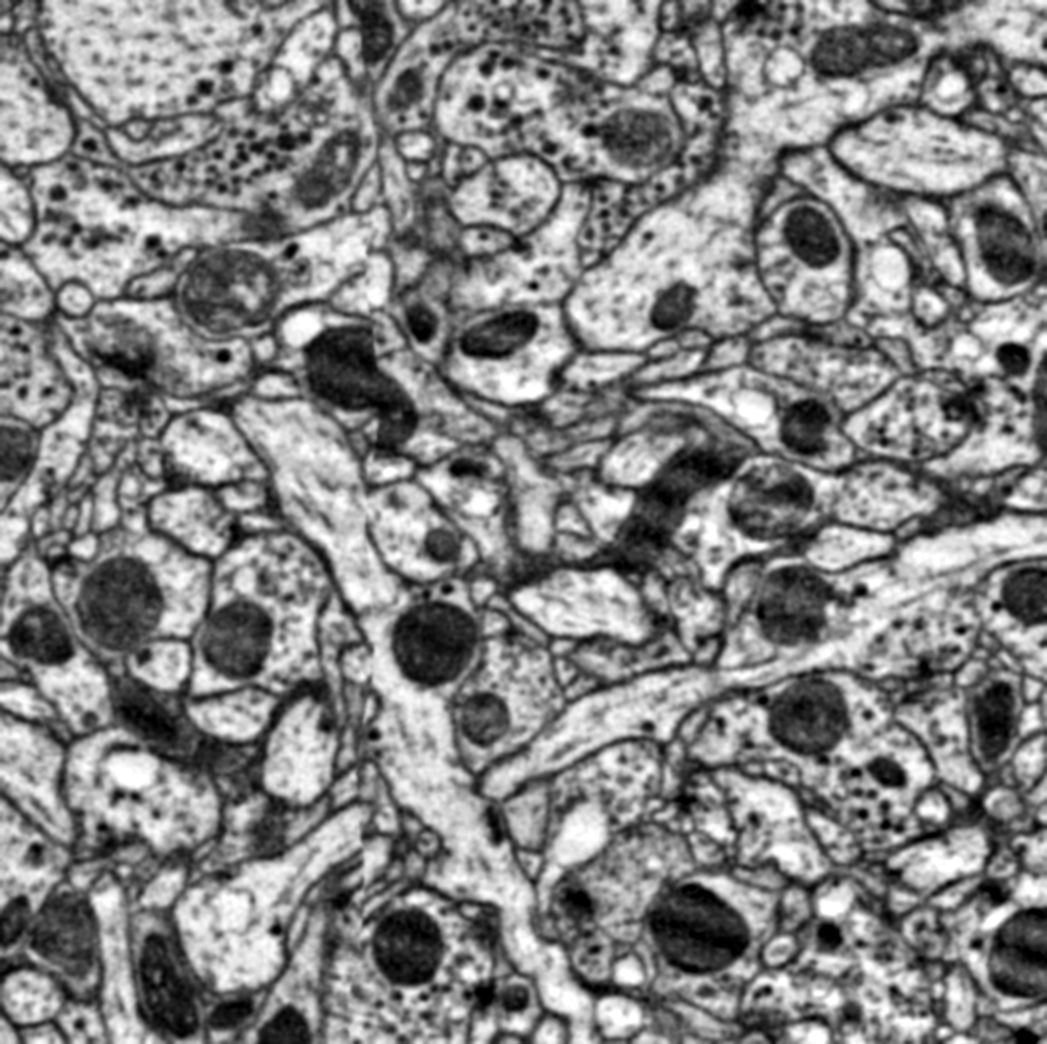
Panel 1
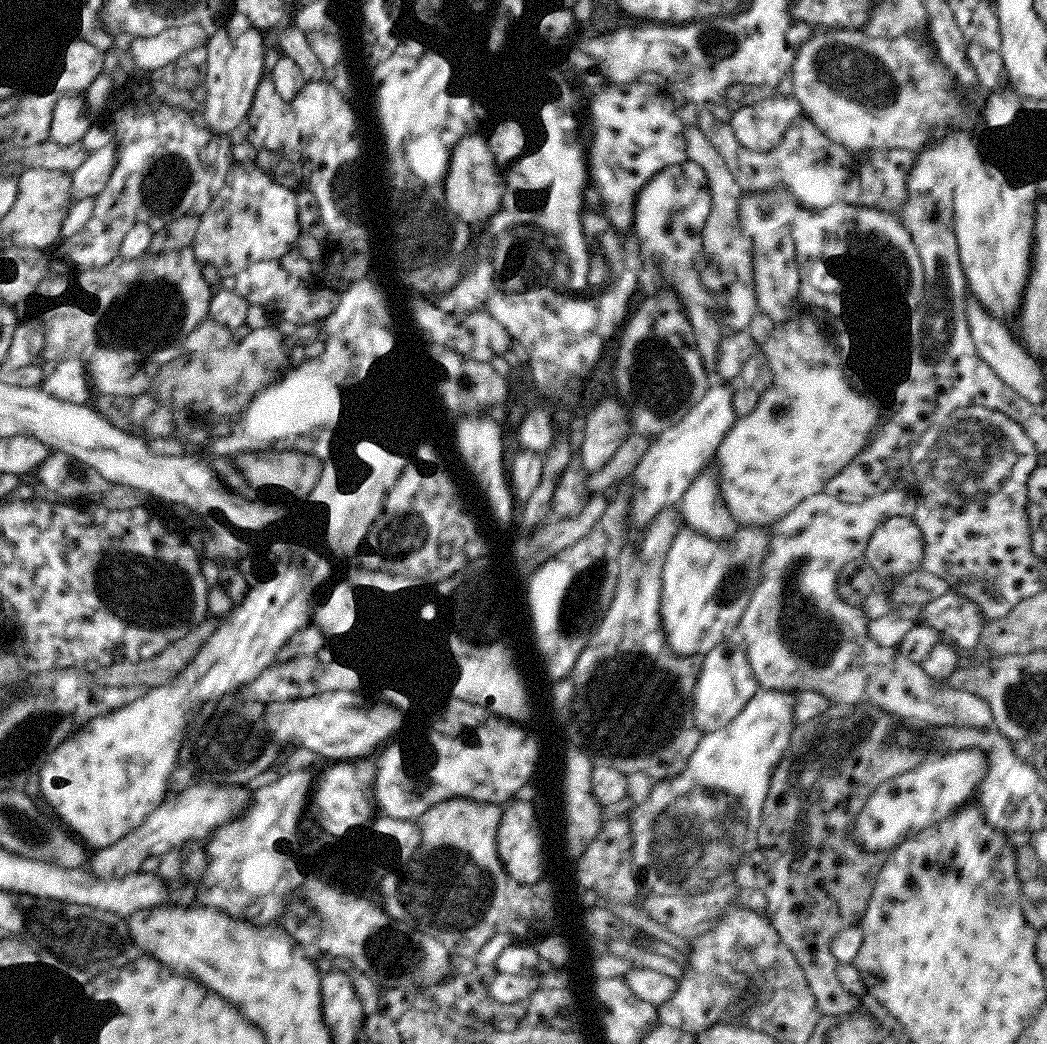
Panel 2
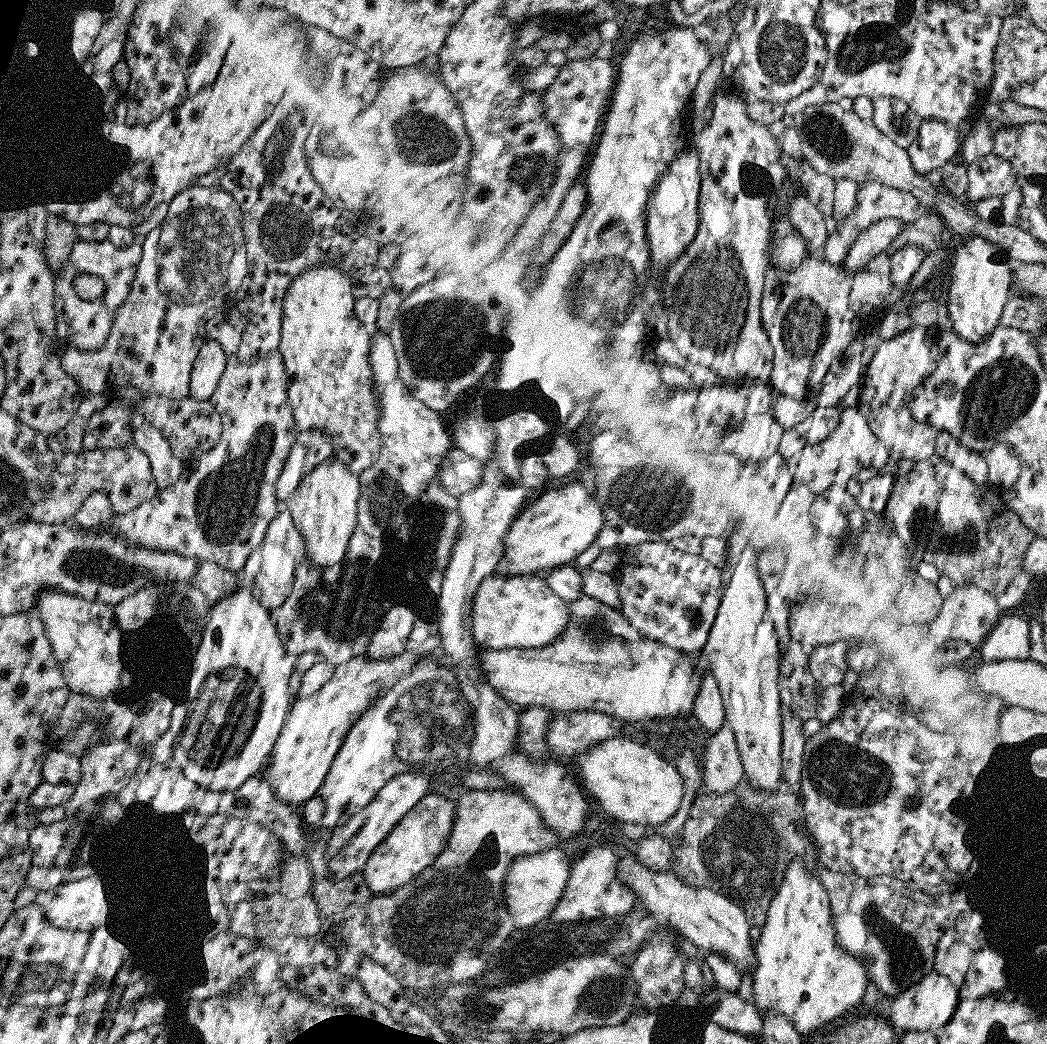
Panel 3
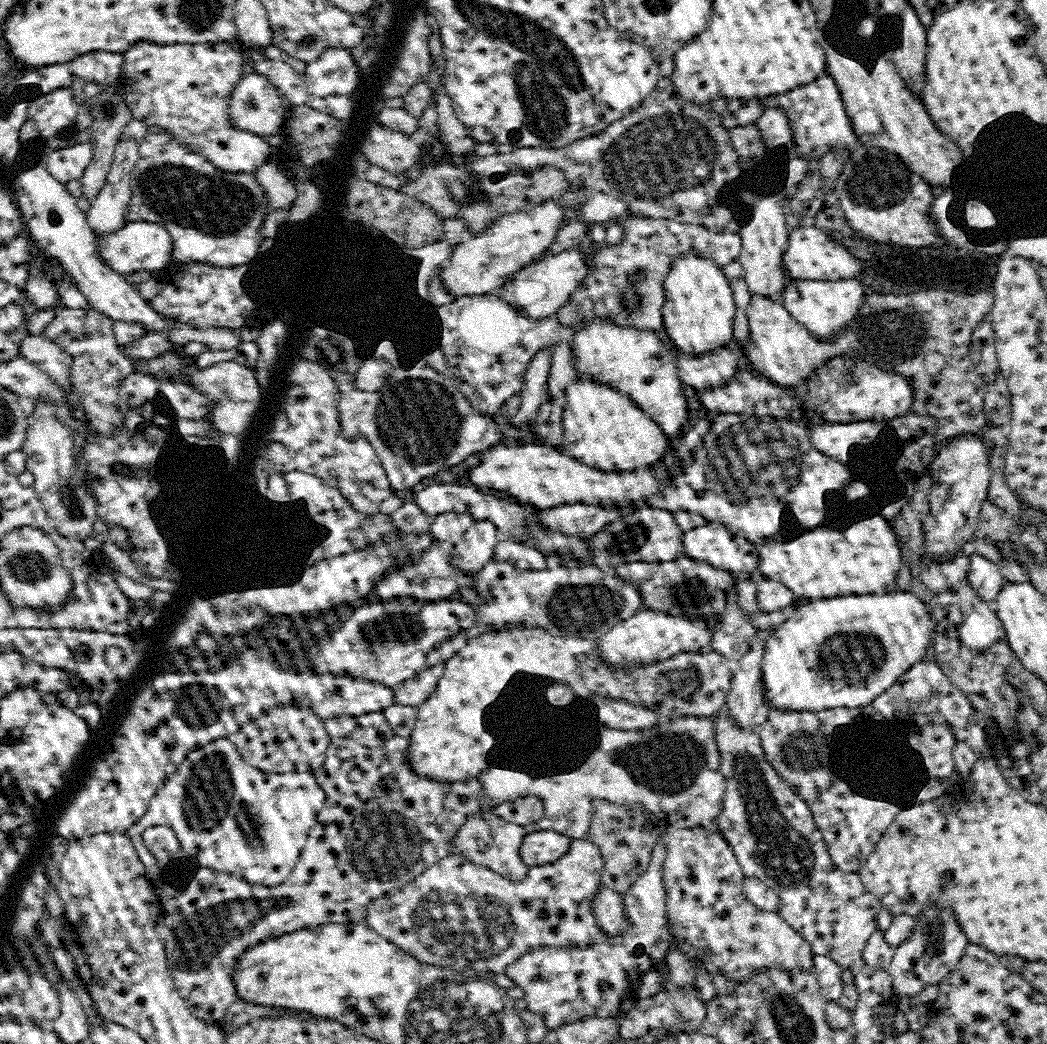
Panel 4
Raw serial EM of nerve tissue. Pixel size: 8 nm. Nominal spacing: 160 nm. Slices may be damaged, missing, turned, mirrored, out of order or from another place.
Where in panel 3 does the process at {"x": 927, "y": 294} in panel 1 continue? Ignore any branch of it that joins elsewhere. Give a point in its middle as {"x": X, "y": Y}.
{"x": 514, "y": 160}

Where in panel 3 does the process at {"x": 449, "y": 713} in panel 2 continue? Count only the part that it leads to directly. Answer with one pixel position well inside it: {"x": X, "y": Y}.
{"x": 534, "y": 721}

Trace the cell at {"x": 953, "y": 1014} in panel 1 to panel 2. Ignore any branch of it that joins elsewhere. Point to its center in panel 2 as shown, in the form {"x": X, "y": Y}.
{"x": 154, "y": 53}

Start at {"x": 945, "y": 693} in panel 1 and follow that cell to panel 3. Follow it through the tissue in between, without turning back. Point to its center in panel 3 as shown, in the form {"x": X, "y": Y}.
{"x": 871, "y": 202}

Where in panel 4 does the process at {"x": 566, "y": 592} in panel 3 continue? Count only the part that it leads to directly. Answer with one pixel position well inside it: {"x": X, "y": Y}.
{"x": 548, "y": 422}

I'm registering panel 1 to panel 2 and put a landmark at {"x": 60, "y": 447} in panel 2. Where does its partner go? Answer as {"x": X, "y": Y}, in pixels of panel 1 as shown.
{"x": 545, "y": 1018}

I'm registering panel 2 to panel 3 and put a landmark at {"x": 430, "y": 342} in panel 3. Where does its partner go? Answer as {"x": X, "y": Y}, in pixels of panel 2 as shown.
{"x": 661, "y": 389}

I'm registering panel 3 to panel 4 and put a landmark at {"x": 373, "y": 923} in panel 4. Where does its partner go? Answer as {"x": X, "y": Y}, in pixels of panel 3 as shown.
{"x": 240, "y": 182}

